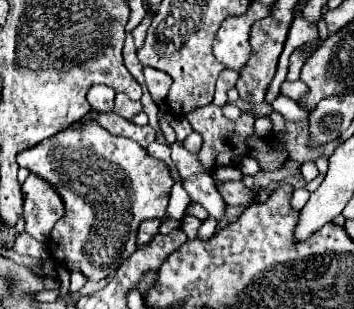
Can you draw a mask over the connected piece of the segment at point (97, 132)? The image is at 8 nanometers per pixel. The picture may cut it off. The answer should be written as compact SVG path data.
M95 120L75 122L55 136L39 142L35 148L23 150L19 154L19 166L47 180L47 184L51 184L63 200L65 214L61 216L61 220L57 220L47 244L47 250L53 256L55 264L59 268L65 268L67 272L79 270L87 280L95 282L109 278L119 268L119 264L123 264L123 260L127 260L137 250L135 236L143 220L165 218L165 206L173 186L173 178L165 162L151 158L135 140L109 134Z

